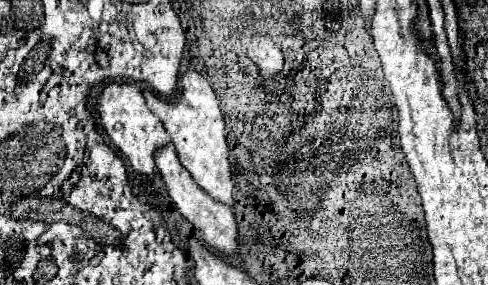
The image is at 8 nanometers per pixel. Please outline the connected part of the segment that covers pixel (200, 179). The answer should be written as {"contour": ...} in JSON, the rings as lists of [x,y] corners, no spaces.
{"contour":[[[187,70],[181,74],[179,88],[169,100],[161,100],[153,90],[143,88],[147,106],[159,114],[171,142],[177,148],[181,164],[193,176],[193,180],[215,200],[233,208],[233,178],[229,168],[229,146],[225,134],[225,120],[211,84],[197,72]]]}

